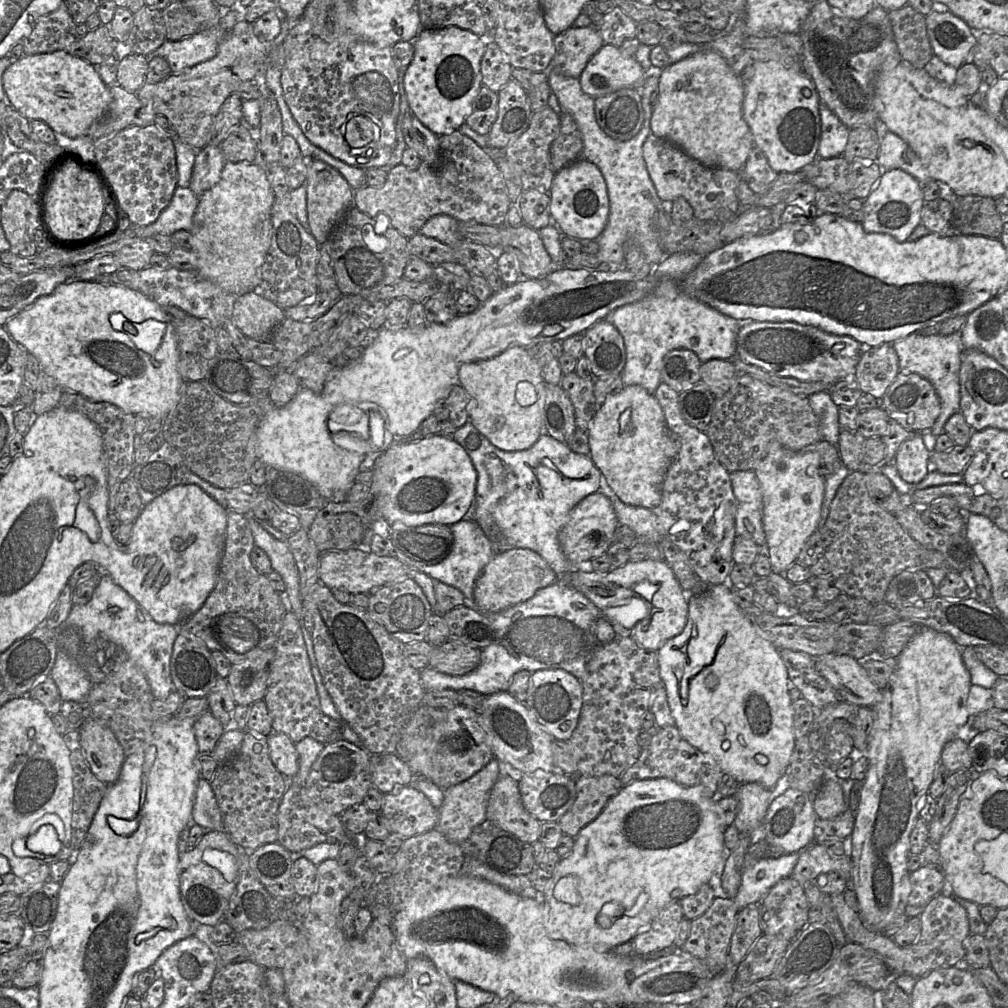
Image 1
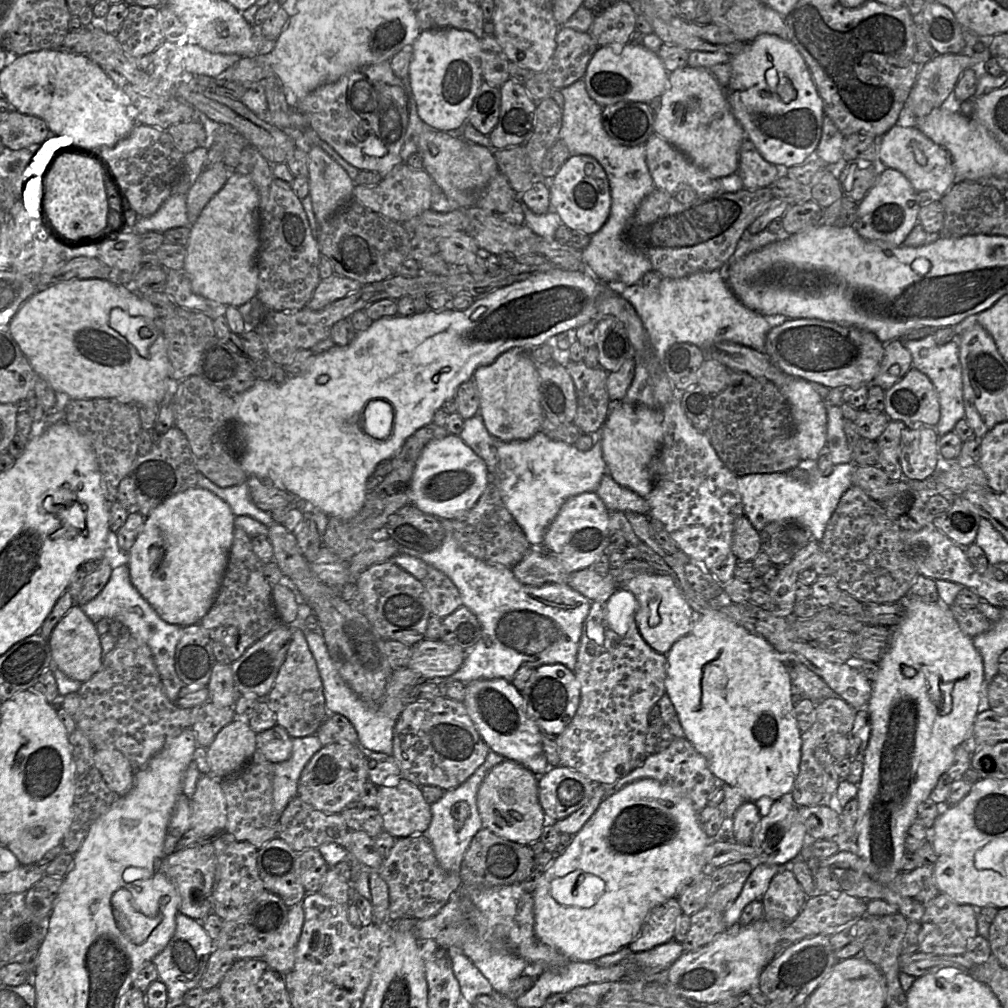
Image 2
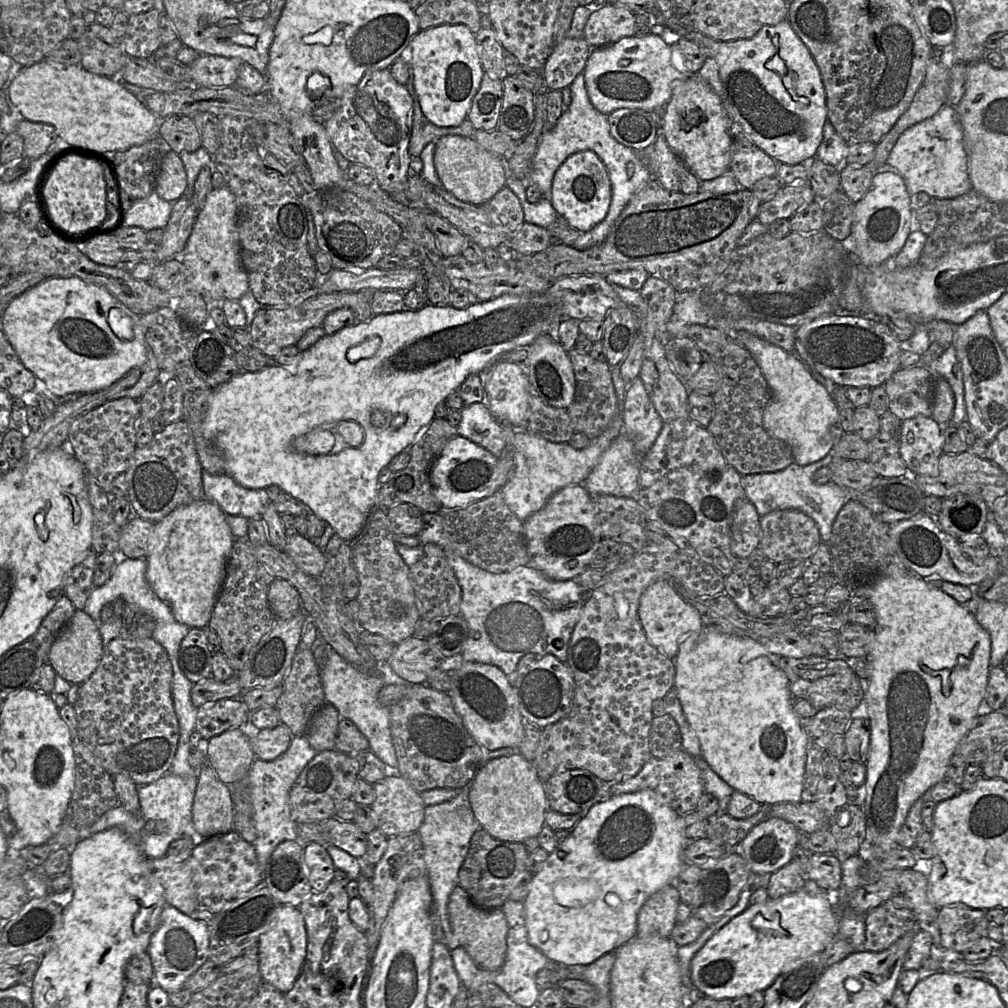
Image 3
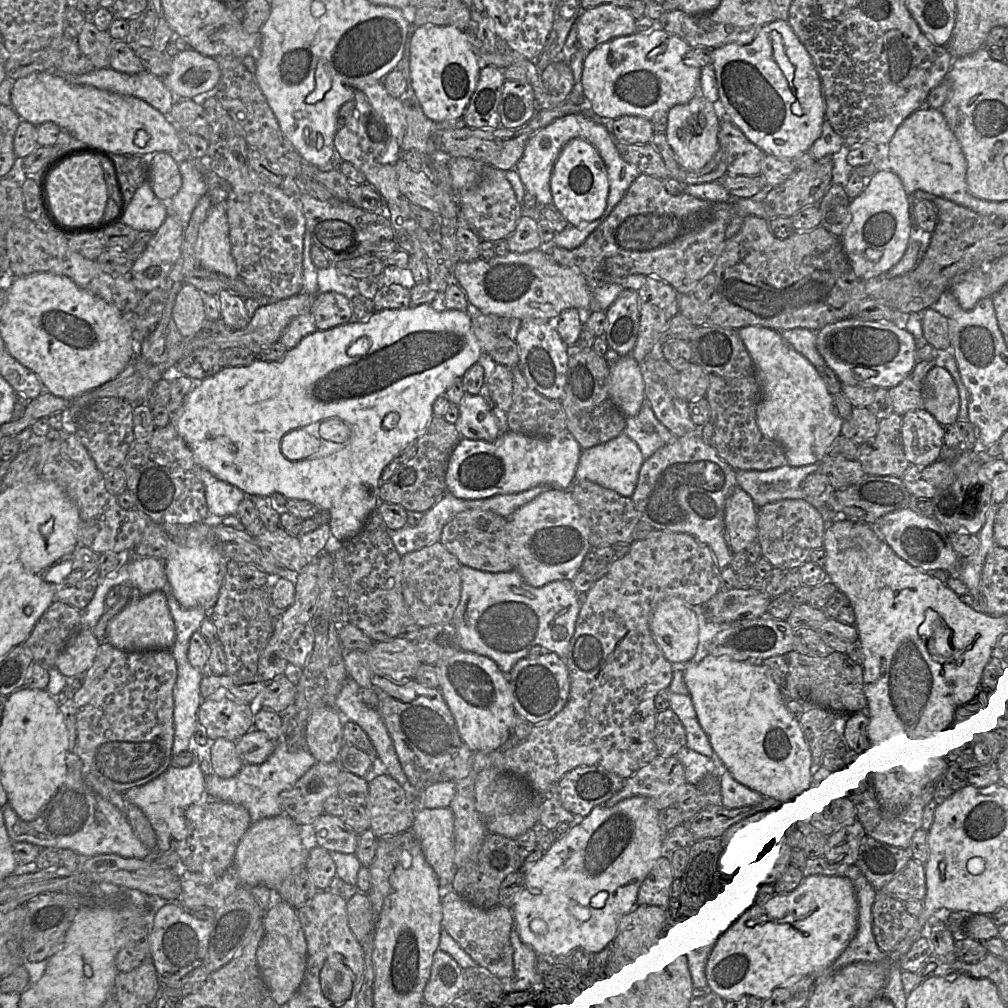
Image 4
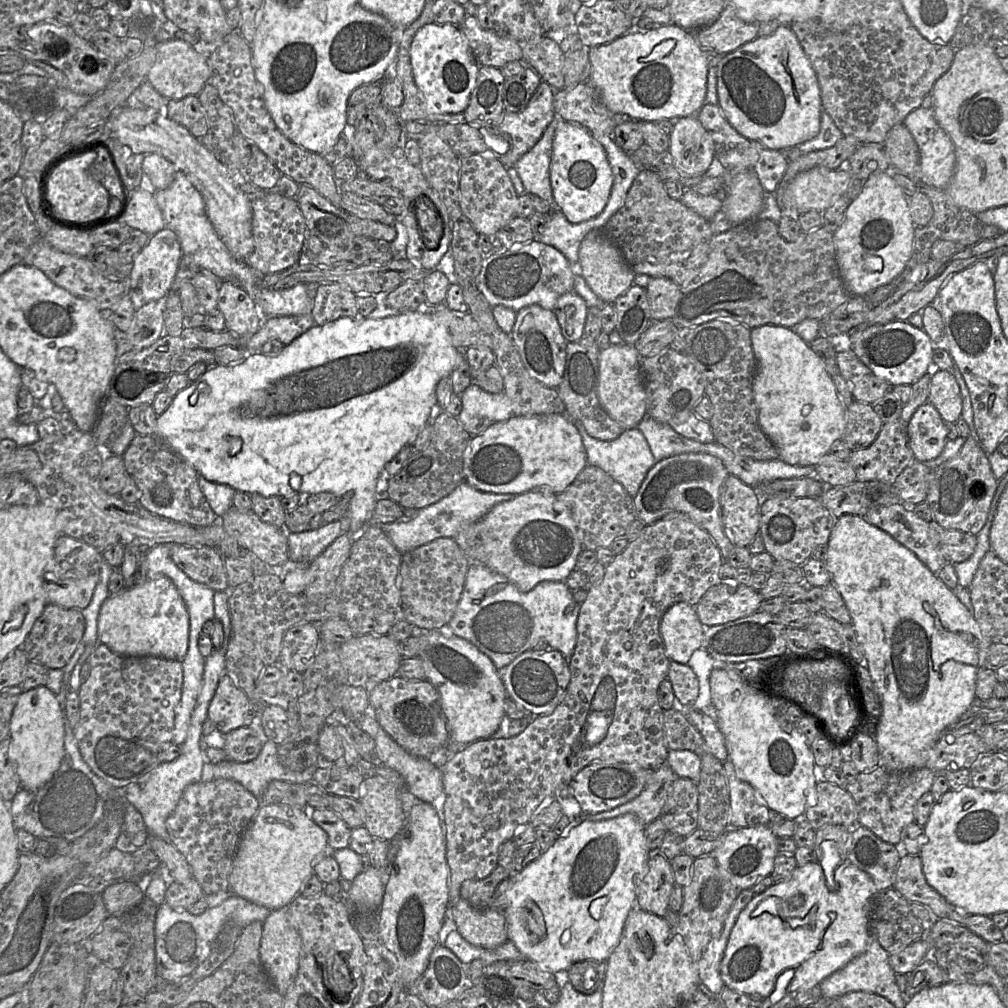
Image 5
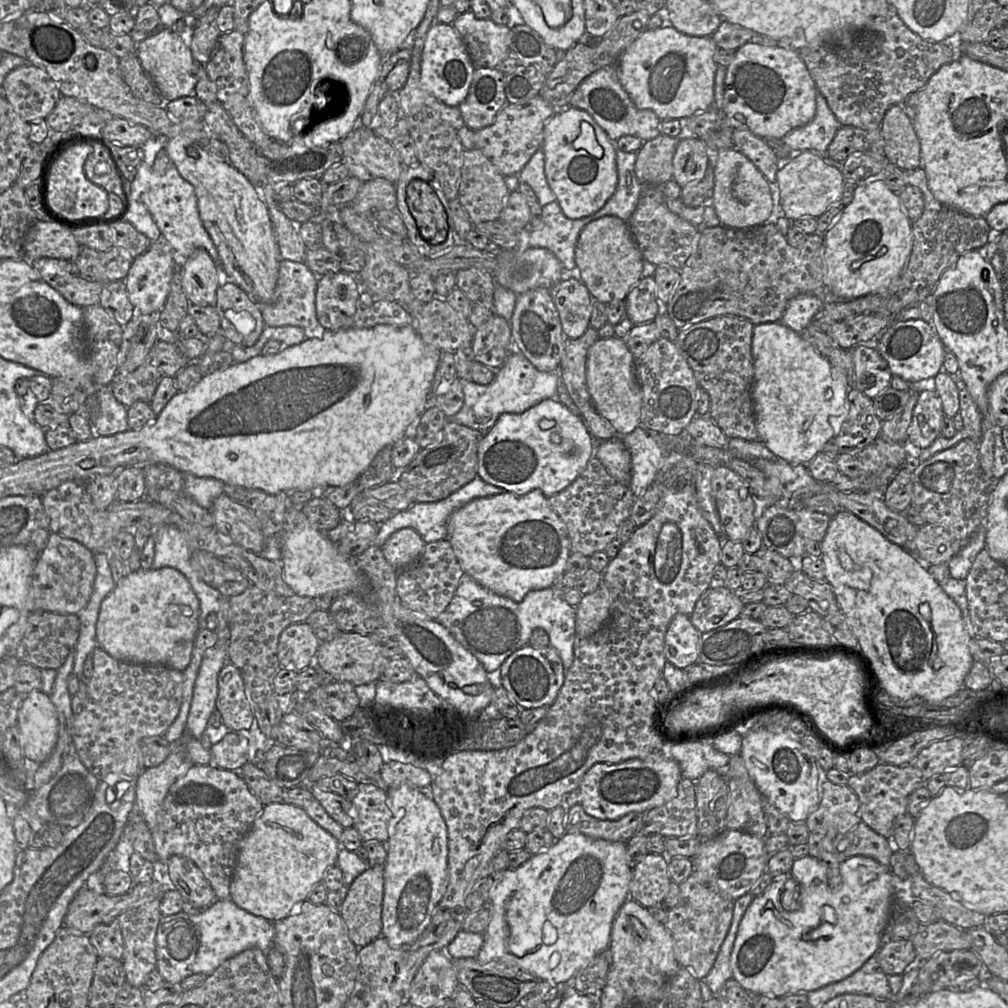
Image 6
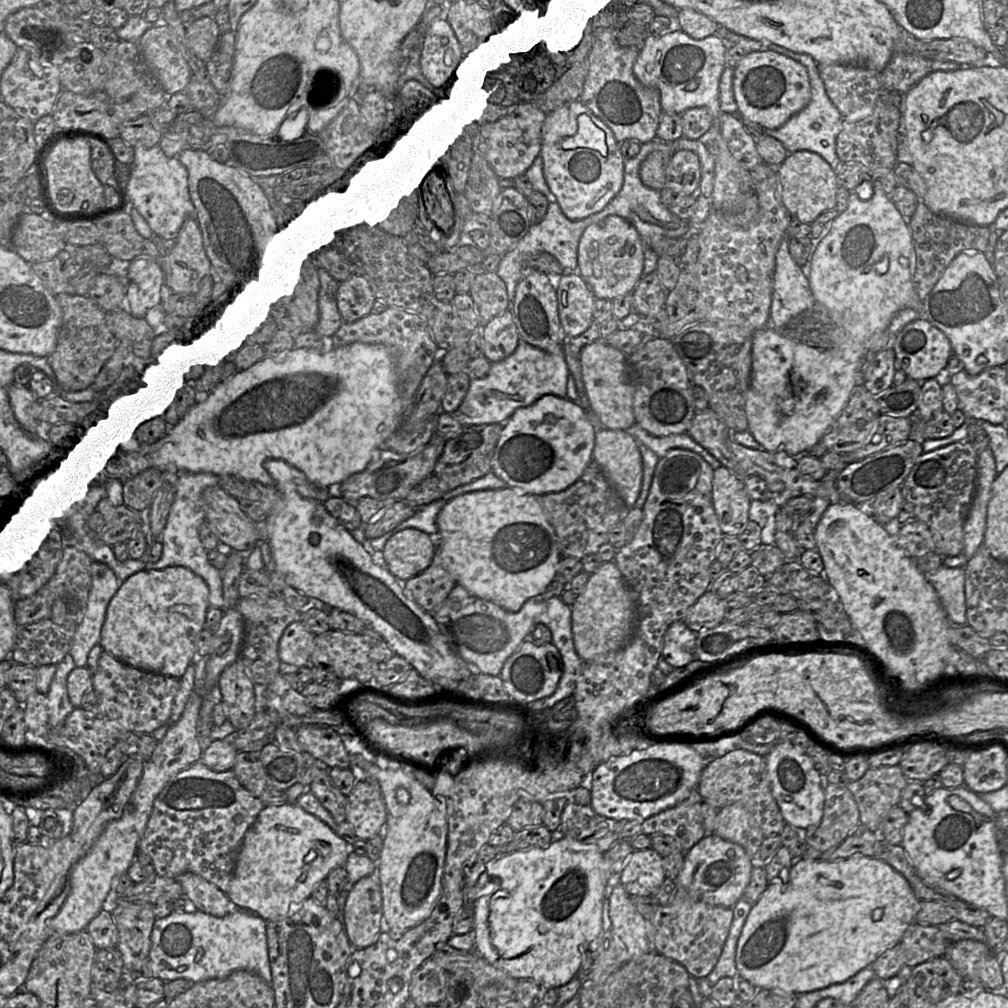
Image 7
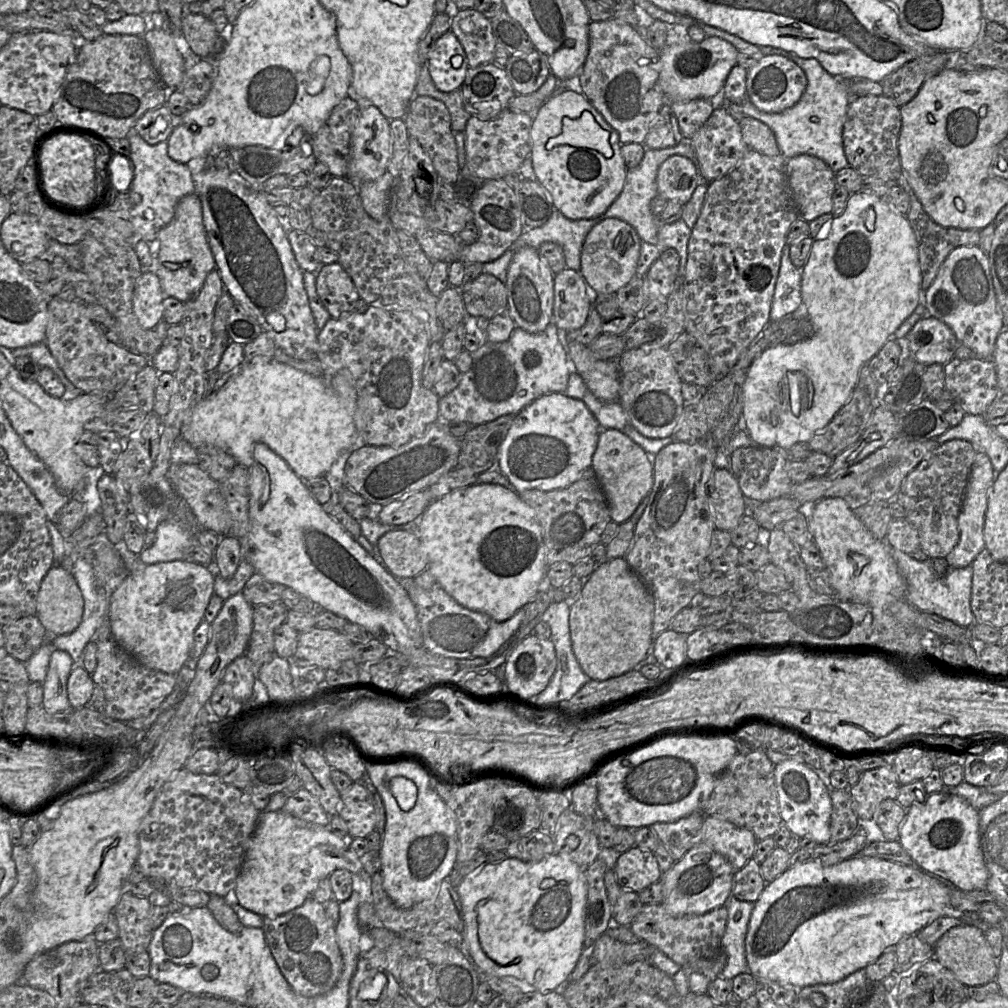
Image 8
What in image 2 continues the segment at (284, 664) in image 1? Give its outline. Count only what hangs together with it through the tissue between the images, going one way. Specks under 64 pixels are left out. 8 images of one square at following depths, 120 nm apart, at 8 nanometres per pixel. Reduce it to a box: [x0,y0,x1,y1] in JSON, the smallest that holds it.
[266,627,328,738]

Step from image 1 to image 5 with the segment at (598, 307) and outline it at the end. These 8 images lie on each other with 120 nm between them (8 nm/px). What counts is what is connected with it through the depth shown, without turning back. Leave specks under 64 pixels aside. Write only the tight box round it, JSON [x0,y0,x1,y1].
[155,305,464,533]

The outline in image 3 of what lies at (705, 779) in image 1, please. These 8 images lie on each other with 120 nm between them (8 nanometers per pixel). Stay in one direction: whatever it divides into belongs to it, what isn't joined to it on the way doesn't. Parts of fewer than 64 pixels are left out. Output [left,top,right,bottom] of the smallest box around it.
[609,749,705,816]

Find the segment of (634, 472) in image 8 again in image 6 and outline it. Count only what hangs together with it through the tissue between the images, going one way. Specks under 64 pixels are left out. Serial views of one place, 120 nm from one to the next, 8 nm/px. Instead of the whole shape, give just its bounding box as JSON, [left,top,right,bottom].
[594,438,631,487]

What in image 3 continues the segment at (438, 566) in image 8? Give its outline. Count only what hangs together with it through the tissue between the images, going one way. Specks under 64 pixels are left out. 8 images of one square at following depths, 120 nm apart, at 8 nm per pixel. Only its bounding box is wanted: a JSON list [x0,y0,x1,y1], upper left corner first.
[523,485,602,580]

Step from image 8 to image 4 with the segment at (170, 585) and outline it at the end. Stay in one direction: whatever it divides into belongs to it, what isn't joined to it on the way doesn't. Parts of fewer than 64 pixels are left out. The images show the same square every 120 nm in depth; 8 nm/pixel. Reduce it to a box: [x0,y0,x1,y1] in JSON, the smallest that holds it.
[106,591,175,651]

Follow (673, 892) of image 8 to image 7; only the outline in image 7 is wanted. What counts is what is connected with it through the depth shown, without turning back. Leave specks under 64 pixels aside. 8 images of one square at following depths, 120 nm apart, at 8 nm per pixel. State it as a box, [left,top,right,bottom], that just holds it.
[674,834,755,908]

